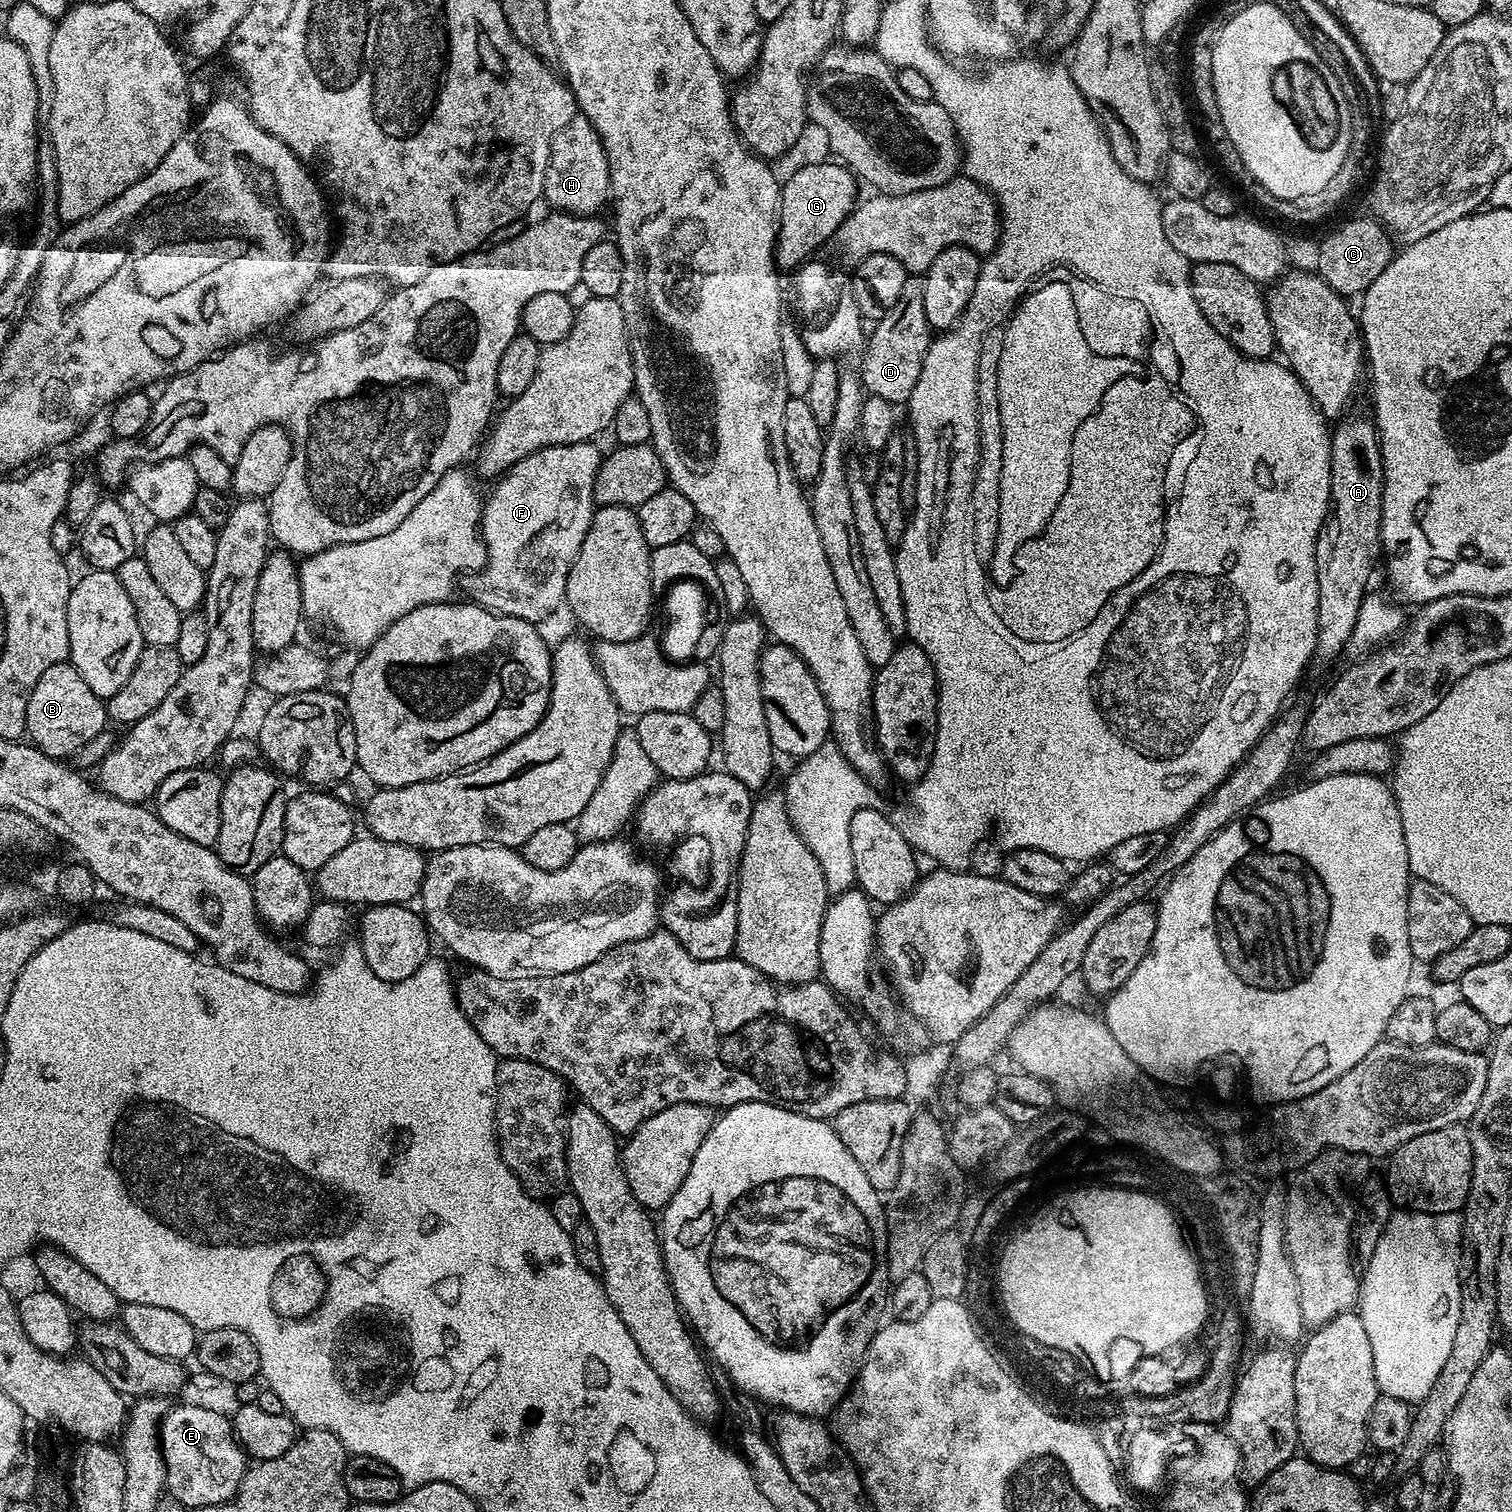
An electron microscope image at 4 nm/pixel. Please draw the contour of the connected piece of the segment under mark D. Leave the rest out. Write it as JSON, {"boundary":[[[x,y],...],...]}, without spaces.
{"boundary":[[[909,275],[906,286],[902,286],[902,294],[898,294],[898,302],[890,306],[883,318],[875,321],[873,328],[876,329],[873,332],[871,329],[862,352],[864,361],[860,364],[858,379],[867,395],[886,398],[886,402],[894,406],[907,405],[918,383],[918,374],[922,374],[922,362],[930,343],[923,275]]]}

